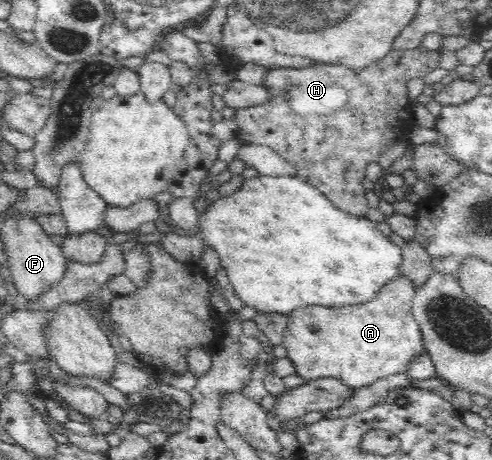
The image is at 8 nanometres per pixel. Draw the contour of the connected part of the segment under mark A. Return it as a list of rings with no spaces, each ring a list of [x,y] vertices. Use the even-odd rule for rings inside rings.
[[[400,274],[392,281],[386,282],[372,301],[362,305],[350,305],[350,307],[310,305],[310,307],[296,308],[288,314],[289,322],[282,343],[287,349],[287,357],[295,367],[295,375],[299,375],[306,382],[320,379],[320,377],[333,377],[355,389],[368,387],[375,381],[390,375],[407,373],[411,361],[425,353],[423,335],[411,310],[414,295],[413,281],[410,281],[405,274]]]

